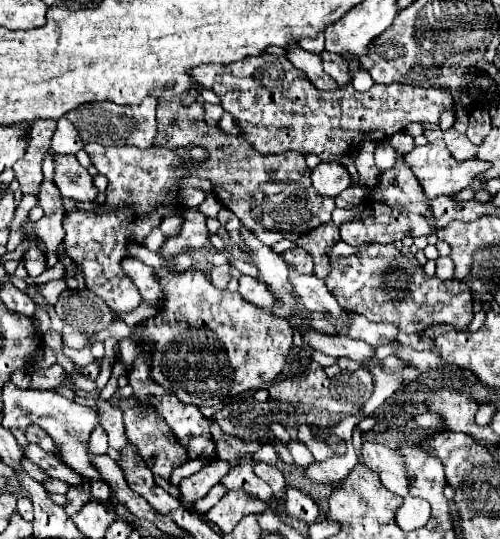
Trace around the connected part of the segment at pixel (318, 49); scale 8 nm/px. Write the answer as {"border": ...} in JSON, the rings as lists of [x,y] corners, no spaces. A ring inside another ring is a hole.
{"border":[[[318,35],[316,39],[306,39],[306,41],[300,41],[298,43],[302,49],[310,51],[310,53],[322,53],[324,51],[324,35]]]}

